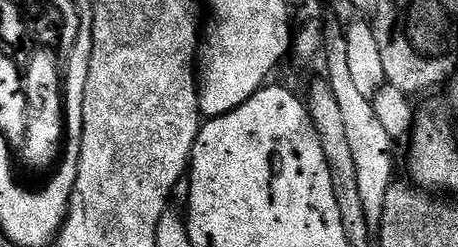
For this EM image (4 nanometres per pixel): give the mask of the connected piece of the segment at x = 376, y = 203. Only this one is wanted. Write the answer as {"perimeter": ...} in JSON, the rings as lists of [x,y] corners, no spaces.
{"perimeter":[[[329,16],[326,20],[322,55],[324,61],[326,57],[330,95],[339,104],[344,128],[347,129],[347,140],[351,146],[352,159],[355,160],[356,179],[359,180],[359,194],[360,199],[363,200],[365,219],[370,229],[376,231],[383,219],[384,201],[396,177],[394,174],[394,147],[396,145],[380,122],[380,117],[376,115],[371,98],[361,94],[353,83],[345,26],[334,16]]]}

